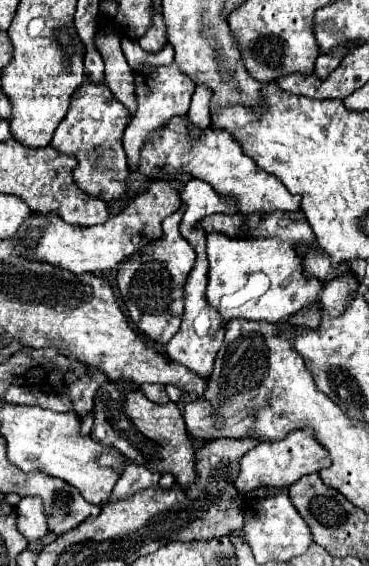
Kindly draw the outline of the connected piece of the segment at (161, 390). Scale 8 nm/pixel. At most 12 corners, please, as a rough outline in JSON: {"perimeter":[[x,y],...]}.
{"perimeter":[[143,383],[139,391],[153,403],[169,401],[165,387],[159,383]]}

